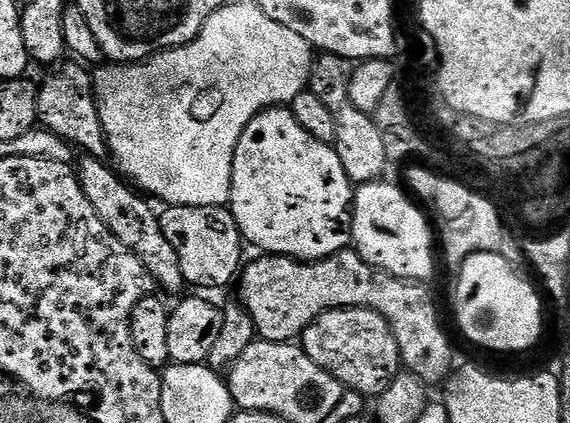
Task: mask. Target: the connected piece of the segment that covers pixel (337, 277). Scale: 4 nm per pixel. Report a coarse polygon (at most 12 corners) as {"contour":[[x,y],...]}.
{"contour":[[355,249],[256,256],[239,301],[265,342],[327,310],[377,310],[405,371],[447,383],[452,342],[419,282]]}

